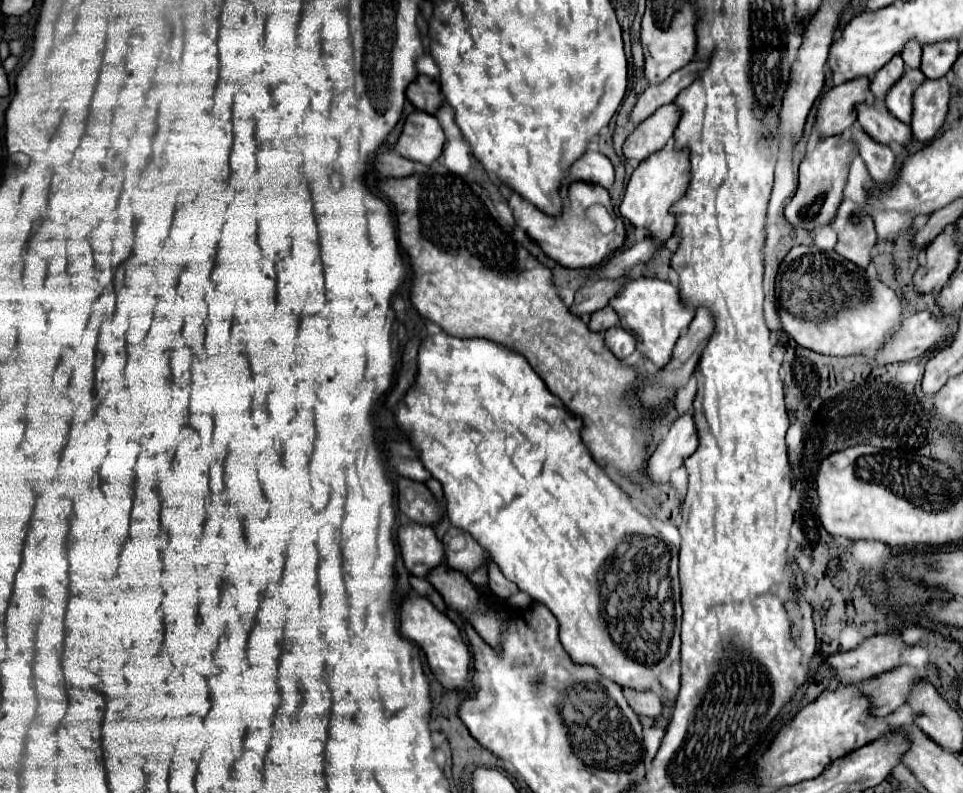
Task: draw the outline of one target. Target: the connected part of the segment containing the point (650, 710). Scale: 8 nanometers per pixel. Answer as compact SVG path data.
M623 689L627 703L633 707L633 711L637 711L639 715L649 715L649 717L657 717L661 715L661 699L653 693L653 691L633 691L633 689Z

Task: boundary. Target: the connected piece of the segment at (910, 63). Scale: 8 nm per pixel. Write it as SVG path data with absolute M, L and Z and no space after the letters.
M909 41L905 45L905 49L901 51L901 57L903 57L907 67L919 69L919 65L921 65L921 45L917 41Z

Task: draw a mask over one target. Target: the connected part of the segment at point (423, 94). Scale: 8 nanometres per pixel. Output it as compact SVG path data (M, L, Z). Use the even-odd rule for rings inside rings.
M417 75L417 79L407 87L405 91L407 99L421 111L425 113L435 113L437 107L443 105L443 97L441 97L441 89L439 83L427 75Z

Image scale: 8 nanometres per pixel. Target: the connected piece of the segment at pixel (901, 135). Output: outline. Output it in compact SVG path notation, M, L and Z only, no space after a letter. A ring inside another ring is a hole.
M857 103L857 121L879 143L889 145L891 141L897 141L899 145L905 145L911 139L911 127L901 123L879 103Z

